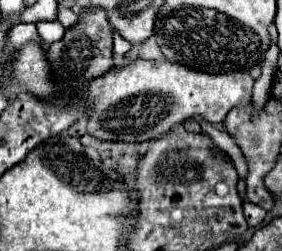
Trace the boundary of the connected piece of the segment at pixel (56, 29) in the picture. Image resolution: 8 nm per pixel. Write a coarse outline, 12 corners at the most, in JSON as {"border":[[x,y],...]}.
{"border":[[57,19],[37,22],[46,45],[58,41],[65,33]]}

